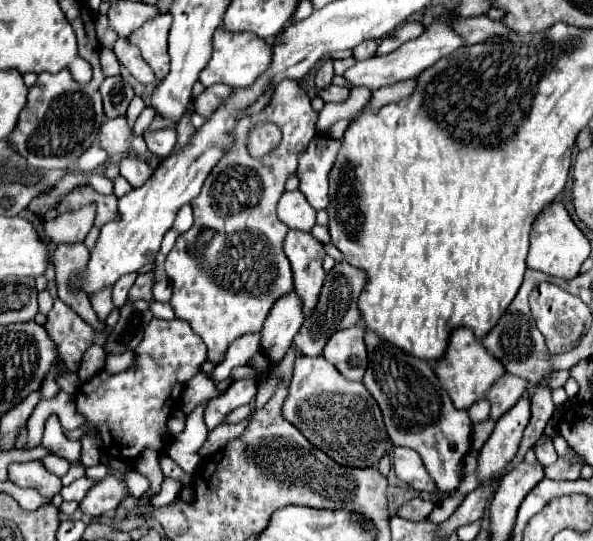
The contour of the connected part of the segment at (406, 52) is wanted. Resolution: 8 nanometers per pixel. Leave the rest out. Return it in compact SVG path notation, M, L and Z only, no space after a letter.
M446 16L440 18L438 22L434 22L430 28L426 28L422 36L402 44L398 50L394 50L388 56L380 56L380 58L374 56L374 58L356 62L352 68L348 68L344 72L344 80L352 88L364 86L368 90L376 90L376 88L390 86L390 84L396 84L396 82L402 82L402 80L408 80L408 78L416 78L418 72L426 70L428 66L436 64L442 56L448 56L450 52L454 52L456 48L462 46L462 40L458 40L458 36L454 36L454 32L450 32L450 28L446 28L446 24L442 24L442 20L446 20Z

